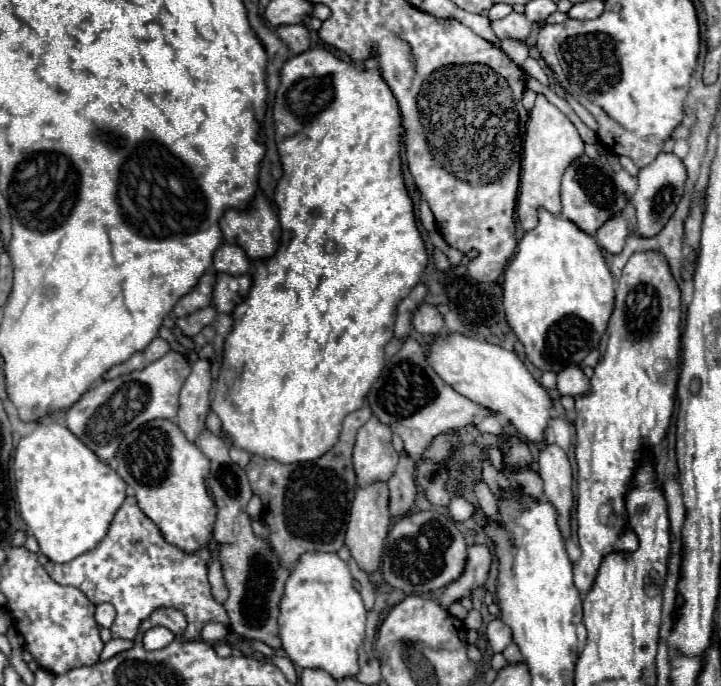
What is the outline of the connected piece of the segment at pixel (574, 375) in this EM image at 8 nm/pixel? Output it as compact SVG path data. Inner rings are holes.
M568 366L558 374L558 390L562 396L580 398L590 394L590 380L580 368Z

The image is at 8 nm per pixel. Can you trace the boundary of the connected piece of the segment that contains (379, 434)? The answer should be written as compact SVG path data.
M372 416L356 434L354 470L356 484L366 488L376 482L388 482L394 474L400 454L392 448L392 430Z

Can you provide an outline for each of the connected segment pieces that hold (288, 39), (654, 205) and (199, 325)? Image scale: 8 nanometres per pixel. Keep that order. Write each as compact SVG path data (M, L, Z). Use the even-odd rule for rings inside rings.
M284 24L276 28L276 34L290 46L292 54L300 54L310 48L310 32L304 24Z
M660 152L658 158L648 164L646 168L640 170L638 174L638 190L632 196L634 206L636 206L636 218L638 218L638 228L636 232L640 236L656 236L664 224L670 220L672 212L676 210L676 204L680 202L682 194L684 194L684 184L686 184L686 166L682 164L682 160L676 154L668 154L668 152Z
M208 306L208 308L202 308L202 310L198 310L198 312L186 316L186 318L178 318L176 324L178 324L178 328L182 330L184 336L192 338L192 336L196 336L204 326L212 324L214 316L216 316L214 306Z

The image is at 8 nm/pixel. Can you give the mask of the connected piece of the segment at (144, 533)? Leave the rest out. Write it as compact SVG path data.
M128 496L116 516L112 518L108 534L96 544L96 548L84 552L66 564L46 562L46 572L58 584L70 584L80 588L90 602L110 602L116 608L116 620L110 626L112 638L134 640L138 626L156 608L176 608L184 612L188 628L184 640L196 640L206 622L222 622L228 626L228 614L222 604L216 604L208 584L208 548L186 554L180 548L168 544L158 526L140 510L134 496Z

